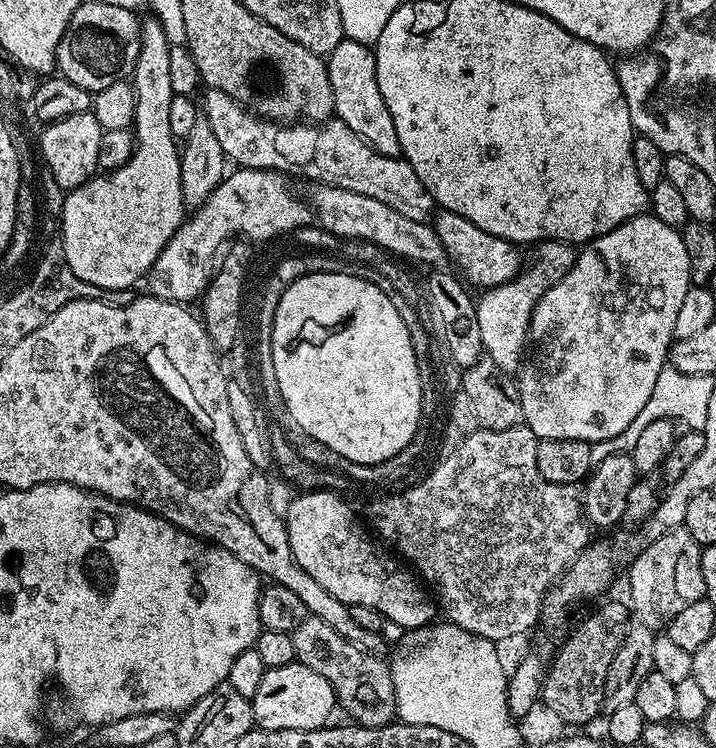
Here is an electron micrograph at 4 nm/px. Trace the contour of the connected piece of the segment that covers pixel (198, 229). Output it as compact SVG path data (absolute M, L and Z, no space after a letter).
M240 166L232 171L225 175L211 198L181 223L152 263L146 277L147 291L159 300L174 300L182 305L192 302L188 300L199 301L208 291L218 264L218 253L225 247L224 240L240 237L252 242L268 240L283 232L295 233L309 223L307 203L303 199L296 200L295 194L284 185L279 171L251 166Z

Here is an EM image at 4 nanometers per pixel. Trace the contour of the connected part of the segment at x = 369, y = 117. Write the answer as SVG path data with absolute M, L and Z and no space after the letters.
M342 39L334 50L327 53L326 63L328 66L328 77L330 78L330 90L334 96L332 111L335 119L341 120L354 134L358 134L374 148L387 156L400 156L400 143L398 142L398 130L394 130L394 118L382 98L382 90L378 90L378 74L376 73L376 53L369 45L362 42L354 42L350 39Z

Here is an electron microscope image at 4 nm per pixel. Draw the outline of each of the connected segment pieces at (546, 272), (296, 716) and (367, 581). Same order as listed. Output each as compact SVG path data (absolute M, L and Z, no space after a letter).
M545 240L539 248L540 257L529 268L527 265L517 272L514 279L507 280L497 288L481 291L476 300L478 326L482 329L482 346L487 359L493 360L497 368L509 374L521 367L520 355L523 352L525 355L530 340L532 312L538 306L542 294L546 294L546 290L560 281L576 264L577 249L562 240Z
M294 663L290 666L278 666L277 668L269 668L262 678L262 686L258 686L258 694L254 694L252 701L252 718L257 729L265 732L273 732L274 730L314 730L315 728L325 727L329 723L328 720L332 716L332 711L337 711L338 705L336 695L330 686L330 682L326 678L322 678L322 674L318 674L314 670L310 670L310 666L302 663Z
M306 492L293 499L286 517L288 550L292 553L293 560L306 574L310 574L310 578L314 578L314 582L318 582L318 586L322 586L344 604L374 606L383 614L385 621L392 623L393 620L403 630L429 627L434 620L432 615L438 612L438 608L425 585L399 559L391 560L386 553L380 552L381 545L374 539L373 533L356 521L347 502L339 500L340 498L335 492Z

